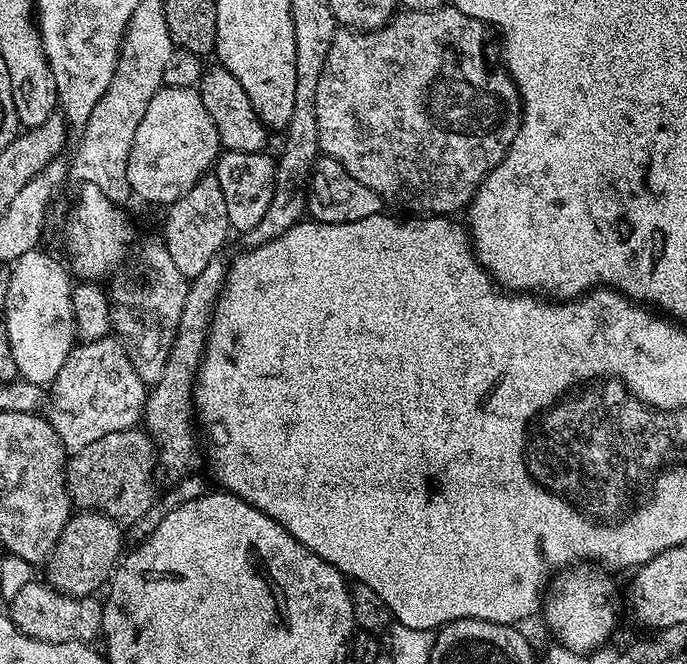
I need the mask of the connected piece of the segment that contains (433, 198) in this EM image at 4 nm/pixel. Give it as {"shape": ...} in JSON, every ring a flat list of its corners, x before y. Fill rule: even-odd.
{"shape":[[451,6,435,8,429,12,397,11,388,23,375,28,373,32,337,31,316,91,318,143,321,153,334,158,349,174,358,178,362,186,370,186,370,190,374,190,384,199,385,205,397,204,408,211,405,213,451,217,452,212,458,211,459,208,460,211,467,209,480,184,488,177,488,172,502,162,520,129,520,91,503,67,495,68,494,65,488,64,487,31,489,32,489,29,484,21,475,20,473,16,467,16,465,12,459,12]]}

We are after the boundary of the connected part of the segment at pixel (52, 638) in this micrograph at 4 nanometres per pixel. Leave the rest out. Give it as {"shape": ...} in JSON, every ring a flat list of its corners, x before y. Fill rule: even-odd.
{"shape":[[33,578,23,590,10,601,6,608,14,626,22,630,30,638,38,638,42,642,92,642,101,635,103,603,92,596,67,596,58,589]]}

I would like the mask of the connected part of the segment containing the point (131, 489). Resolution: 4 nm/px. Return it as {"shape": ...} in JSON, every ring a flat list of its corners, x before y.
{"shape":[[139,427,118,430,82,446,67,457,64,477,72,507,86,512,101,512,121,525,137,522,158,497,158,449,152,437]]}

